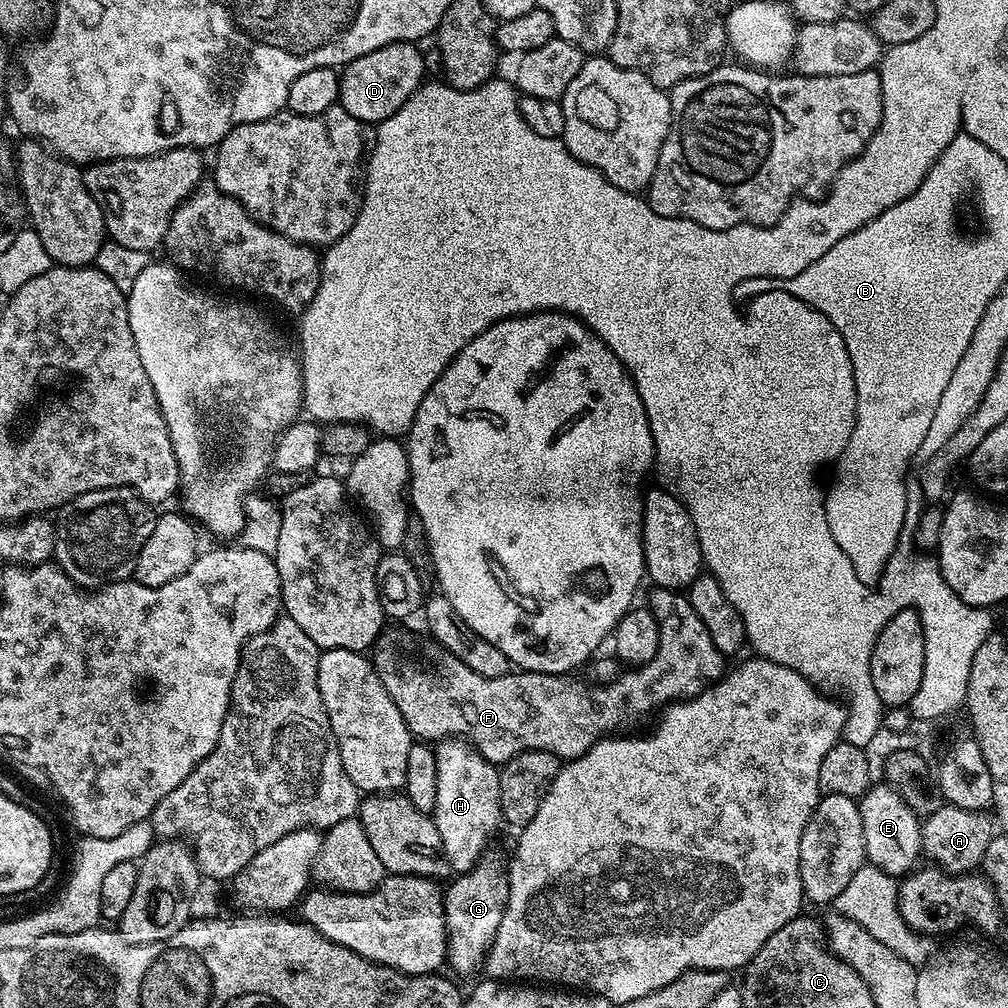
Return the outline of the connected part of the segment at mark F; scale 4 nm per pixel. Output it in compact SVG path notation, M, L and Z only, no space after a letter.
M653 587L652 593L649 594L646 600L646 606L654 614L654 618L660 623L660 637L658 638L658 654L654 654L654 658L649 664L639 665L635 670L628 670L621 675L620 679L612 681L610 684L593 683L589 686L583 679L572 680L571 675L561 674L558 676L551 676L545 672L526 672L523 670L517 671L515 674L509 674L502 678L482 678L482 674L474 674L474 670L470 670L470 666L466 666L462 662L458 662L458 658L454 658L449 652L443 650L436 650L432 656L432 665L418 664L414 660L410 660L403 652L406 646L404 636L400 632L391 632L385 630L380 633L379 638L376 640L374 647L370 652L370 659L372 667L375 668L376 673L380 676L382 686L386 686L386 694L390 694L390 698L394 702L394 706L398 706L398 714L402 714L402 718L406 722L408 731L412 733L413 737L420 742L439 742L449 738L459 738L467 740L472 747L477 748L482 754L482 758L486 758L492 764L502 766L510 758L514 758L523 752L530 750L542 750L549 752L555 756L559 756L561 761L567 762L578 758L582 754L586 754L586 750L590 750L590 746L594 746L599 740L605 739L609 734L615 733L617 730L632 730L635 724L640 724L652 711L663 710L669 704L676 703L677 700L688 700L691 696L697 696L698 693L704 691L710 684L716 684L721 678L726 675L726 657L724 653L718 650L718 646L714 646L714 642L710 638L709 632L706 631L706 625L702 623L702 618L698 618L698 614L694 614L694 606L690 606L687 595L683 591L675 588L658 588Z

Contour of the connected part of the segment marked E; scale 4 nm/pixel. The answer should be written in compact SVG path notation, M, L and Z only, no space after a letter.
M886 782L873 783L872 787L859 797L862 814L862 838L867 863L873 864L887 876L903 878L917 867L921 859L920 846L921 817L904 800L904 795Z

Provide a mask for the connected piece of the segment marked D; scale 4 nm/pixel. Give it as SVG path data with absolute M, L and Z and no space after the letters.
M400 40L396 44L387 44L378 50L370 50L370 54L362 54L362 58L354 58L346 65L343 65L340 72L340 98L339 107L346 110L346 114L354 114L364 124L377 125L381 120L390 118L406 103L408 99L420 89L425 83L426 73L424 71L424 52L415 43L407 40Z

